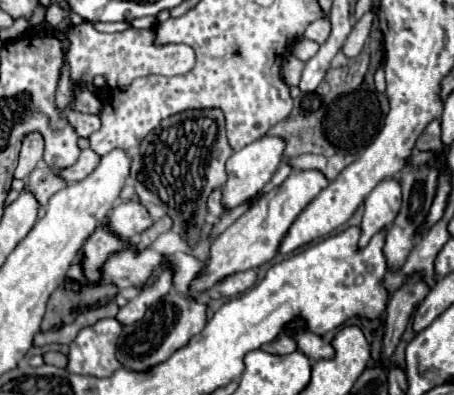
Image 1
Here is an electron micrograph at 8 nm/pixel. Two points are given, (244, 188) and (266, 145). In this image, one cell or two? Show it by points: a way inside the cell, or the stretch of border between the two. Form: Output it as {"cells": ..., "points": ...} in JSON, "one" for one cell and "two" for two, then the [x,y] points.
{"cells":"one","points":[[257,163]]}

